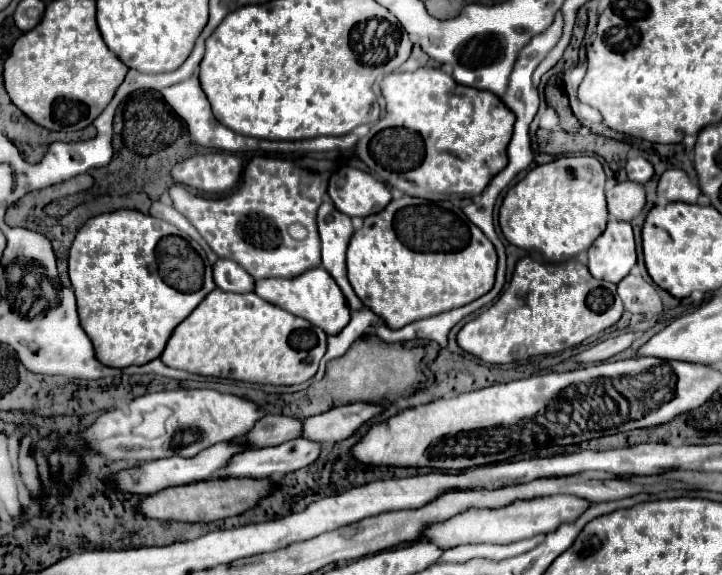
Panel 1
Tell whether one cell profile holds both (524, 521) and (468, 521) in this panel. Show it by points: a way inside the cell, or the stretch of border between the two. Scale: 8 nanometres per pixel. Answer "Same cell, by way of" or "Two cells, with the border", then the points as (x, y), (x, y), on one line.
Same cell, by way of (496, 530)

